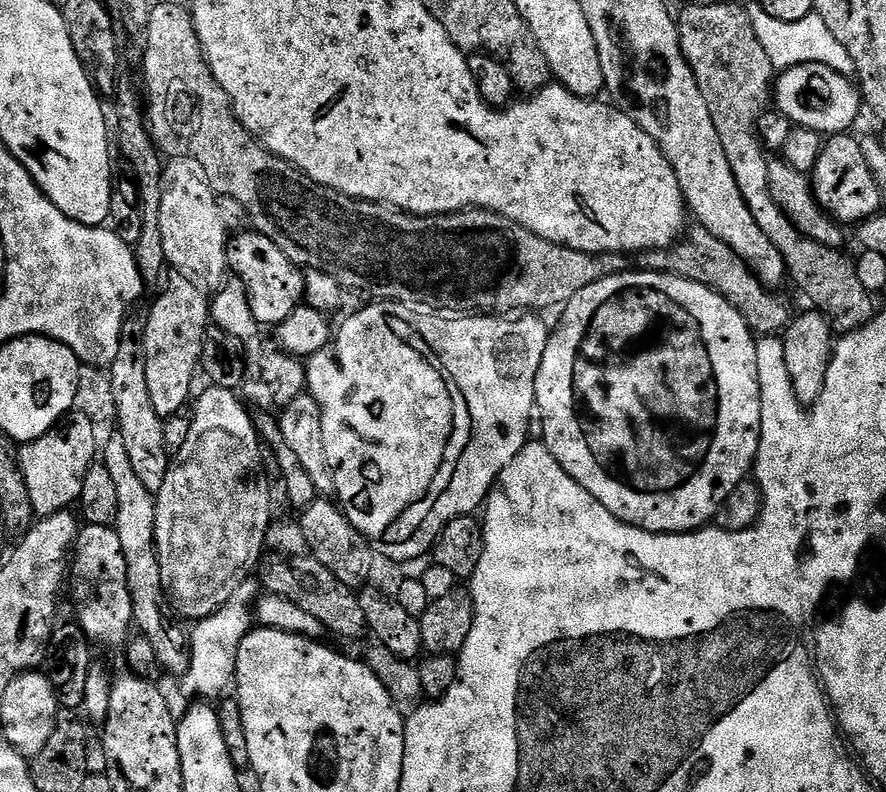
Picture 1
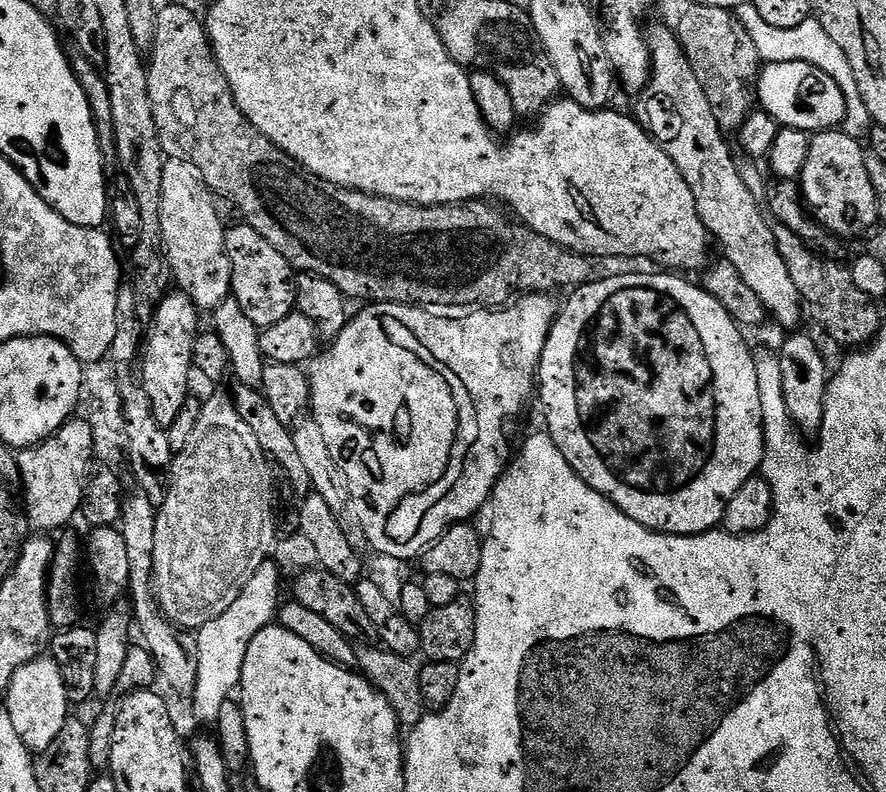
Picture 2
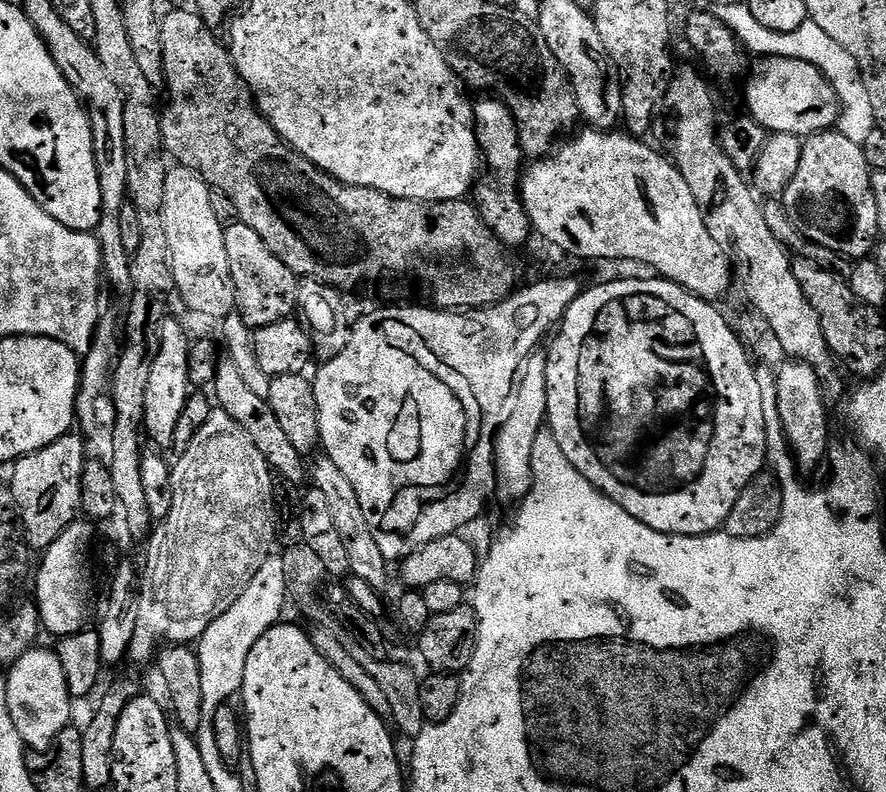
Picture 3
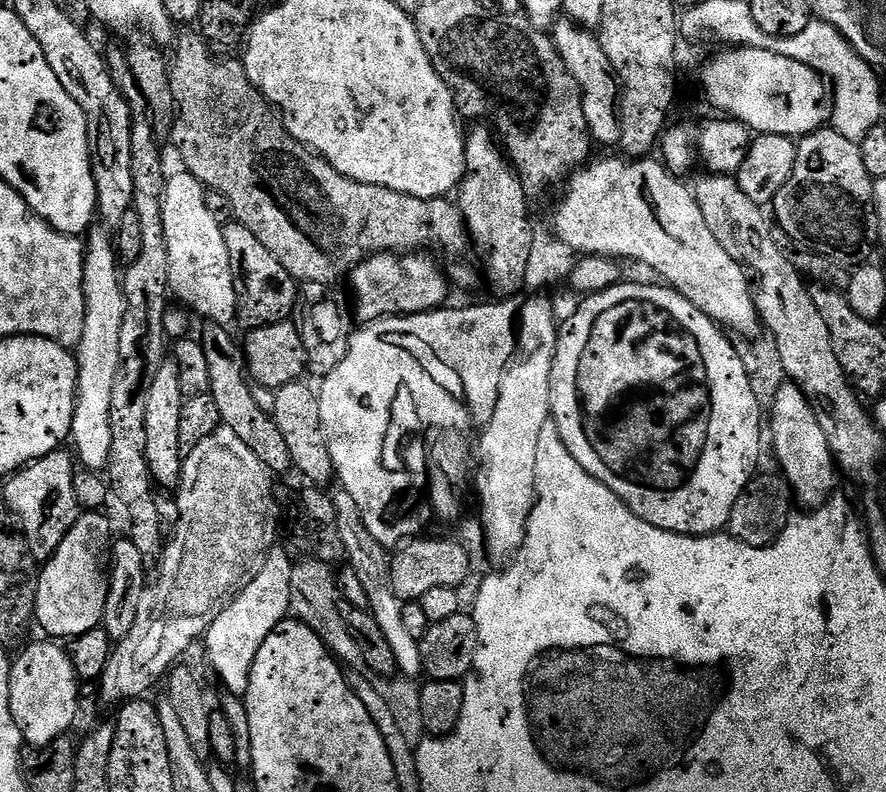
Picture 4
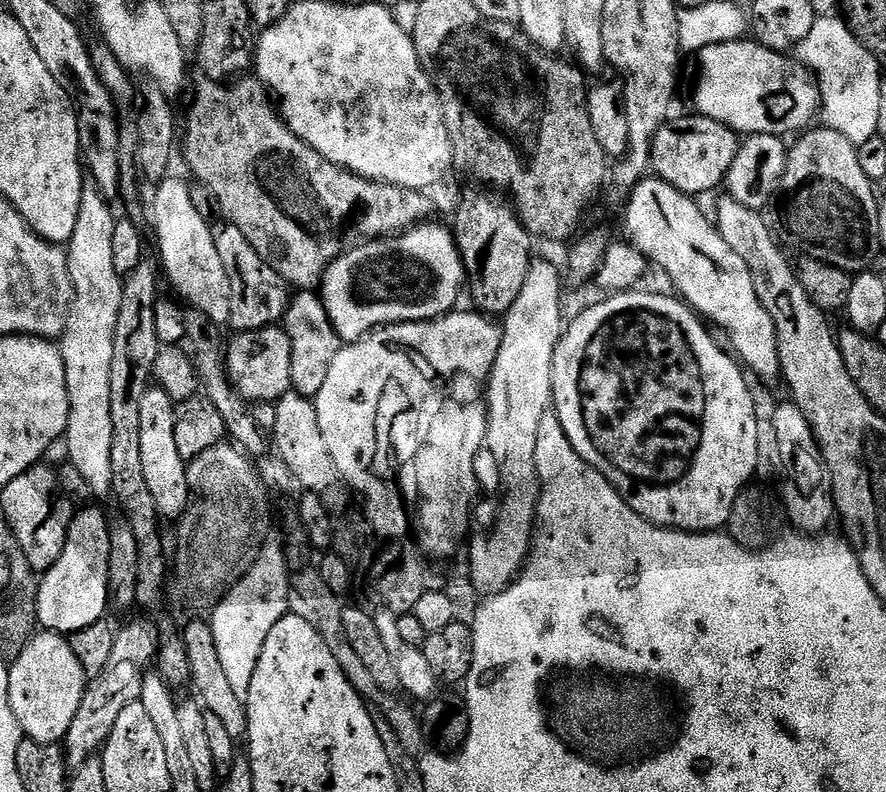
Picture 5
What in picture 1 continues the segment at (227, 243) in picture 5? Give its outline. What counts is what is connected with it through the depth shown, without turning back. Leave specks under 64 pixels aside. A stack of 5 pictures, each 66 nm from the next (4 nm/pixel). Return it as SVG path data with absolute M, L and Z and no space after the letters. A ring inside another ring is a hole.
M249 230L235 233L228 241L228 266L231 275L240 280L249 296L254 318L261 326L279 326L294 314L296 308L305 303L304 277L300 265L295 264L270 238L261 232Z

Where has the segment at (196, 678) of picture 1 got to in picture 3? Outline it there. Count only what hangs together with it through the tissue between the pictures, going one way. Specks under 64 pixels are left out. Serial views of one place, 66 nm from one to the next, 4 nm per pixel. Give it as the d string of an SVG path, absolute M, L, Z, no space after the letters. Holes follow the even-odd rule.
M270 558L254 574L246 590L226 610L226 614L217 616L198 641L198 655L202 670L202 714L211 718L219 708L229 703L232 695L239 693L244 686L246 658L254 650L254 642L266 634L275 624L281 623L284 612L284 600L289 599L288 583L284 573L284 562L280 558Z

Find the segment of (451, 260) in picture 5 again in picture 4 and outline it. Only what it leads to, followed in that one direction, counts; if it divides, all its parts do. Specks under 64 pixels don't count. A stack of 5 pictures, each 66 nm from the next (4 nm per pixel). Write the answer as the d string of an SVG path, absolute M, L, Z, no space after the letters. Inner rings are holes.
M377 252L374 256L367 256L361 264L356 265L350 272L350 281L352 280L352 296L356 299L356 306L354 302L355 319L357 316L357 318L360 319L360 322L367 322L370 320L380 320L383 316L412 316L416 312L430 312L439 309L441 305L445 303L445 300L440 296L440 279L446 275L446 272L435 259L432 261L431 258L433 259L431 255L421 254L420 252L410 252L407 254L398 252Z

